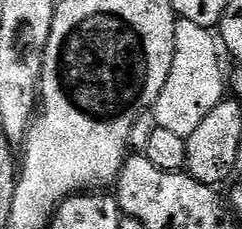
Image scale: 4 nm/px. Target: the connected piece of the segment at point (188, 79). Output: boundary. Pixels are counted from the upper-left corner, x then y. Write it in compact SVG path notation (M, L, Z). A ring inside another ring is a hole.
M183 17L175 21L174 55L170 58L164 74L166 83L154 102L153 121L157 125L172 128L172 132L185 136L207 112L223 101L224 74L222 78L222 62L218 59L218 50L220 54L219 43L207 27Z

